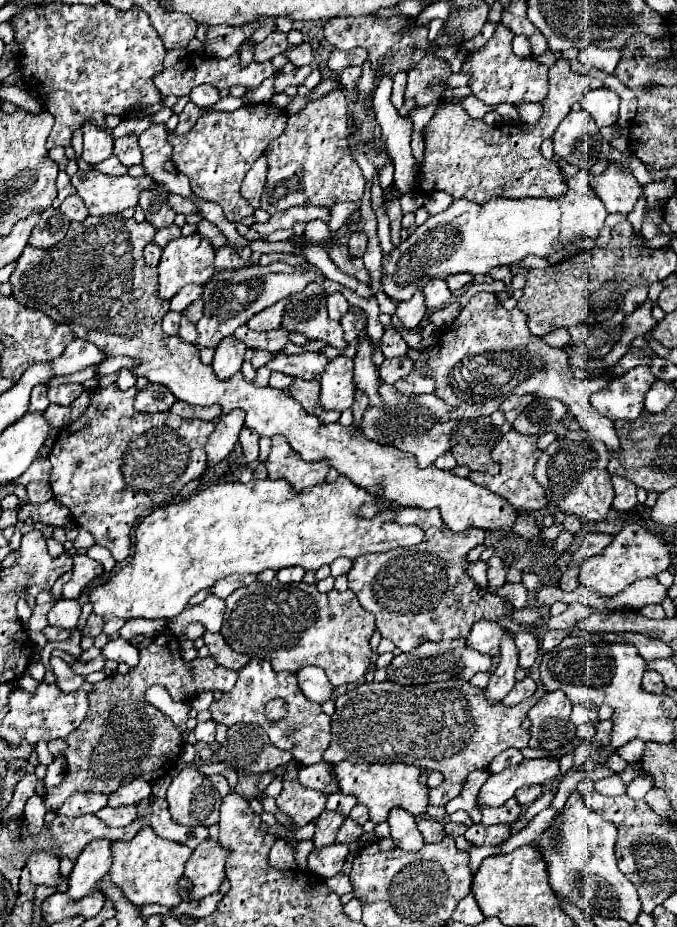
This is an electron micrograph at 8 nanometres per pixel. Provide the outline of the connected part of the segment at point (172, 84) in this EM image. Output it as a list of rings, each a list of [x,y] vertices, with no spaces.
[[[196,54],[193,58],[188,58],[188,62],[183,59],[178,62],[174,68],[162,70],[160,74],[156,74],[156,76],[154,76],[154,86],[160,90],[162,96],[174,95],[176,97],[182,97],[189,95],[192,88],[194,88],[194,86],[200,86],[200,84],[212,84],[212,86],[216,86],[218,90],[230,88],[230,86],[234,86],[234,84],[242,84],[242,86],[246,86],[246,88],[256,88],[256,84],[260,84],[260,82],[262,82],[266,76],[270,76],[270,74],[276,74],[276,70],[272,68],[270,62],[262,62],[262,64],[252,62],[250,66],[240,68],[240,58],[238,58],[238,54],[232,54],[232,56],[226,58],[226,60],[215,56],[210,57],[206,54],[203,54],[203,56]]]

